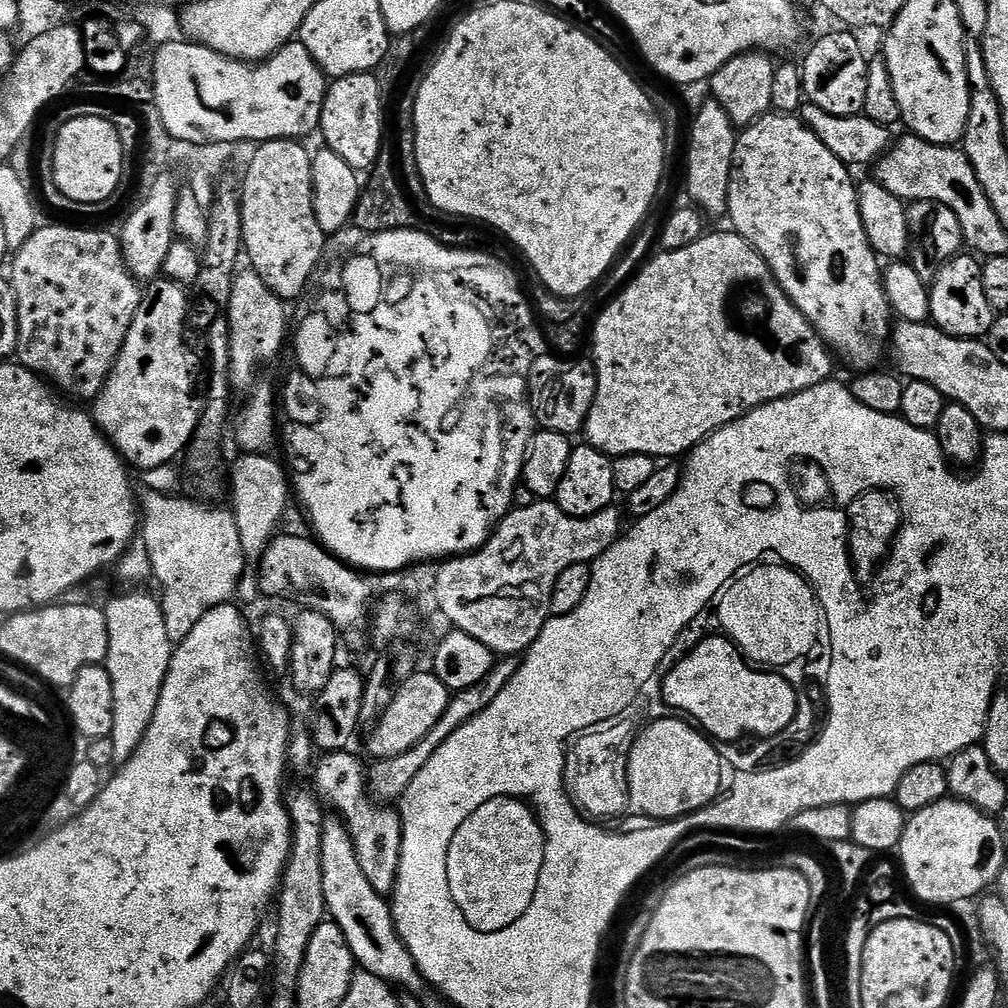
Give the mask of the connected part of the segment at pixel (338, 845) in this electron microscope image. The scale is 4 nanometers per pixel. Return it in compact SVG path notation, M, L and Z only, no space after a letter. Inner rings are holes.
M325 815L322 822L322 890L326 894L327 915L346 934L350 950L357 965L363 971L382 978L388 984L408 994L420 994L426 988L424 975L416 969L414 958L396 929L389 901L370 886L362 866L358 866L358 854L354 854L354 842L348 828L339 815Z

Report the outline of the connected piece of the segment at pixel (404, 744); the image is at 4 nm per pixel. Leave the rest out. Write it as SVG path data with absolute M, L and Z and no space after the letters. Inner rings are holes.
M418 670L394 694L394 700L386 706L380 721L371 725L368 736L368 752L372 758L394 758L394 754L406 754L410 746L422 742L434 722L442 718L450 699L448 687L430 670Z

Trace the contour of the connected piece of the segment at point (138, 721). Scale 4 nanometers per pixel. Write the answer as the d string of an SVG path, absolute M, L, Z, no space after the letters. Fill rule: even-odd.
M128 592L125 596L116 596L109 604L103 605L106 626L108 627L108 659L106 667L114 686L114 758L116 764L125 764L138 750L162 686L166 682L168 667L172 661L174 644L166 634L165 619L160 609L160 600L144 592Z

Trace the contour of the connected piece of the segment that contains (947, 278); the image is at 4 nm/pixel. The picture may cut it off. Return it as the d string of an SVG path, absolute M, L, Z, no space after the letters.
M975 255L954 257L949 264L942 266L938 278L931 281L930 320L946 334L963 340L987 337L996 317L997 313L993 312L990 302L986 302L986 290L982 290L982 264Z

